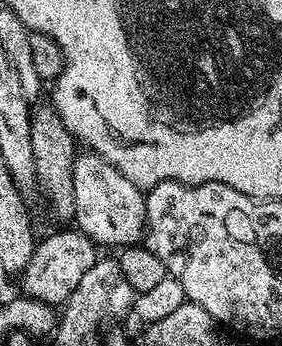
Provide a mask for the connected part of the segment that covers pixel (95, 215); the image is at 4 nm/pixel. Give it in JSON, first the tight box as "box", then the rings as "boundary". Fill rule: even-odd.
{"box":[72,152,146,247],"boundary":[[[82,152],[74,159],[72,172],[74,217],[77,229],[87,234],[99,247],[136,246],[143,241],[146,229],[146,199],[143,191],[132,184],[99,154]]]}

